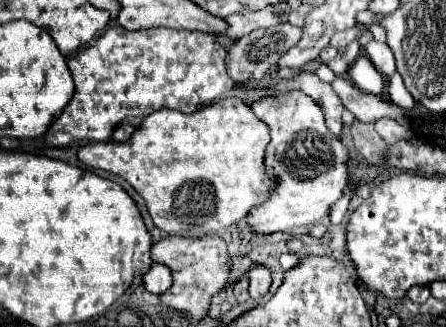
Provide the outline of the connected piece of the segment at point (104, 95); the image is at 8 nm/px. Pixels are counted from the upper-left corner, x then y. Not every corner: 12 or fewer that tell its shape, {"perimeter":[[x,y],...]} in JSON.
{"perimeter":[[110,27],[68,59],[50,145],[194,113],[234,81],[207,33]]}

